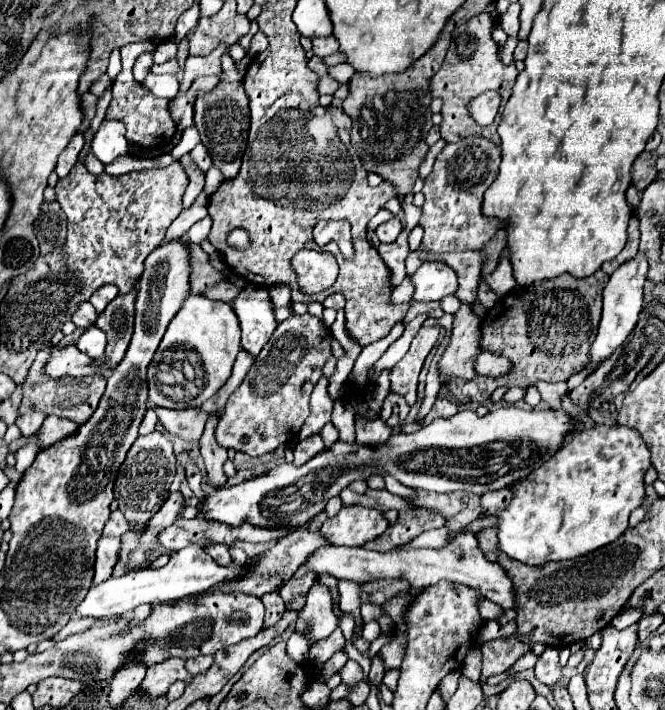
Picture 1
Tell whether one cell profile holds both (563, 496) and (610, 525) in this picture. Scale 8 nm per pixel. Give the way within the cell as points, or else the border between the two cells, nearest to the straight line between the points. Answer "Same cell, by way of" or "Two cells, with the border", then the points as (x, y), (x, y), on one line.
Same cell, by way of (595, 502)

